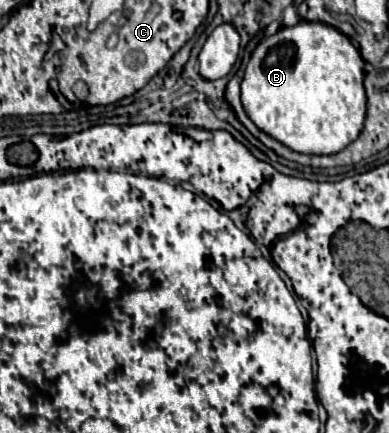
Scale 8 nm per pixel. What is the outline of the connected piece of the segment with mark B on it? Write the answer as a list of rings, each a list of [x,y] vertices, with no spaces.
[[[301,21],[293,27],[281,27],[277,33],[269,35],[267,39],[263,39],[251,53],[251,59],[245,67],[245,75],[241,81],[241,105],[247,113],[247,117],[267,135],[271,135],[273,139],[277,139],[279,143],[287,145],[291,151],[297,153],[307,153],[307,155],[331,155],[331,153],[339,153],[339,149],[345,149],[347,145],[351,145],[351,141],[355,141],[355,137],[359,137],[359,133],[363,131],[363,121],[367,115],[367,95],[365,95],[365,85],[363,85],[363,77],[365,77],[365,61],[359,55],[357,47],[349,41],[347,35],[343,35],[341,31],[337,31],[331,25],[319,23],[319,21]]]

